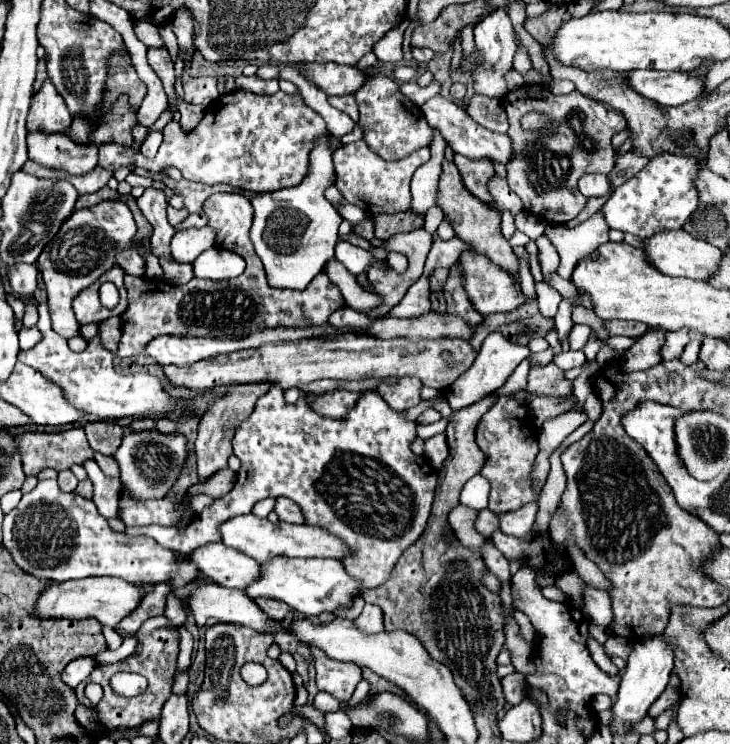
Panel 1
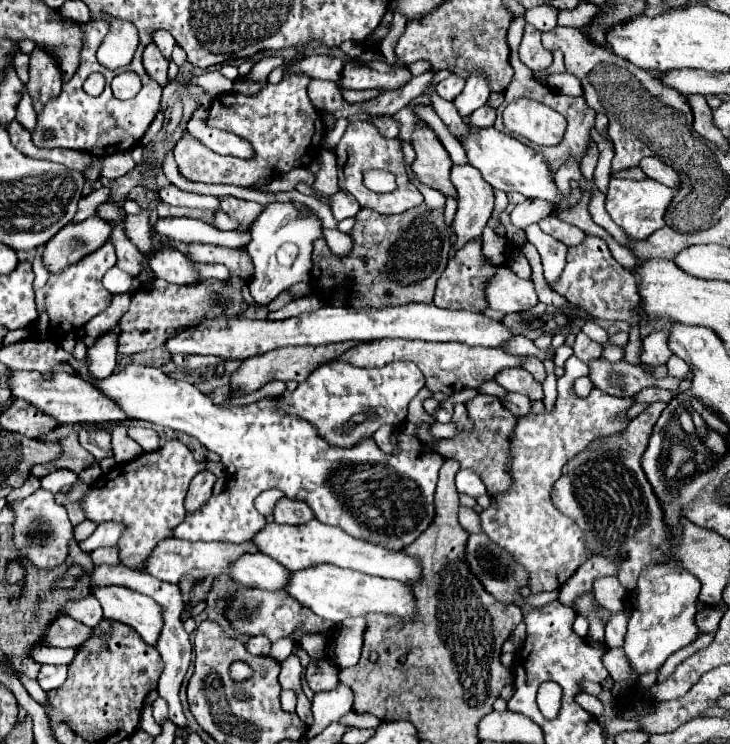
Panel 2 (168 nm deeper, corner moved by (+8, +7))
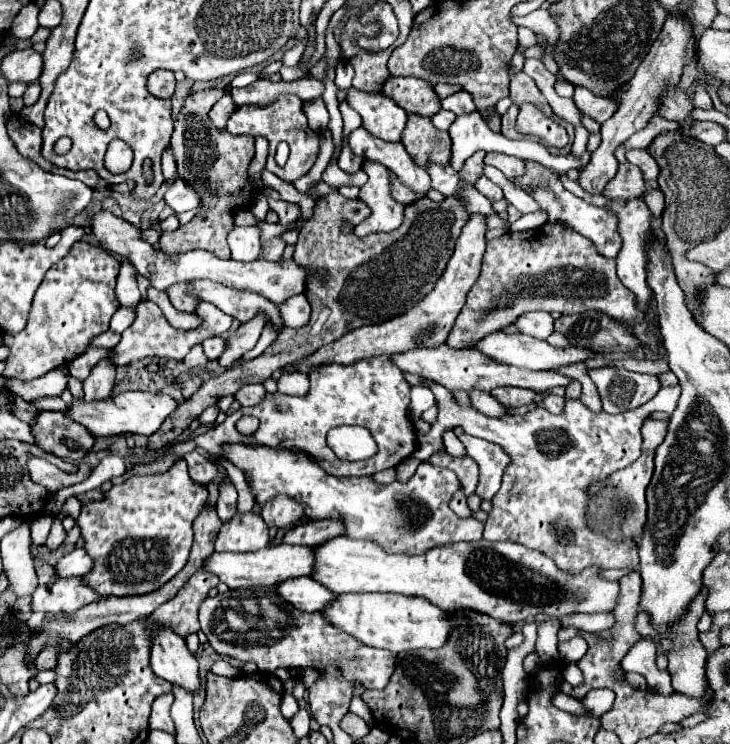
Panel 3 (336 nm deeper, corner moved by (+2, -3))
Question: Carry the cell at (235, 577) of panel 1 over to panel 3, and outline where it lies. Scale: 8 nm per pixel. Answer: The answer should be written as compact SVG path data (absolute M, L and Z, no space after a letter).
M314 578L286 580L278 584L278 594L304 612L322 612L336 600L336 594L332 594L332 590L324 588Z

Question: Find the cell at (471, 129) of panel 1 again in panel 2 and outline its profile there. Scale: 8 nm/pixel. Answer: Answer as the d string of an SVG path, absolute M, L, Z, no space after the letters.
M468 124L468 132L464 134L464 138L460 138L460 144L466 150L468 164L478 168L482 172L484 180L488 184L492 184L492 188L498 188L504 192L514 190L514 192L524 194L526 198L548 200L554 206L554 210L568 208L574 202L578 202L578 198L580 198L580 190L570 190L570 198L562 200L560 192L556 190L554 180L550 178L550 170L548 170L548 164L544 162L544 158L538 152L534 152L530 146L522 144L520 140L516 140L504 132L498 132L492 126L490 128L470 128L470 124Z

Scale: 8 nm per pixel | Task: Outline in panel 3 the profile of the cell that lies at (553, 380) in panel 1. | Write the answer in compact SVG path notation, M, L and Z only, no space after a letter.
M496 388L490 392L492 396L496 396L496 400L506 406L506 408L512 408L512 406L522 406L522 404L532 404L536 392L532 390L524 390L524 388Z

